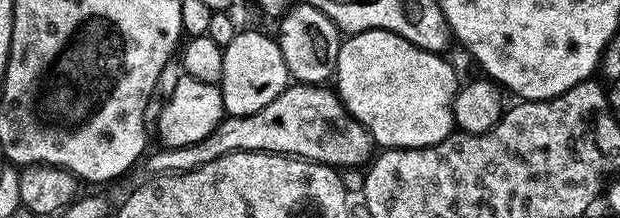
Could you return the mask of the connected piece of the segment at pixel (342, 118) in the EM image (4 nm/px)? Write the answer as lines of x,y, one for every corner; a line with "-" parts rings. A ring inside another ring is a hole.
293,82
283,90
283,94
279,94
279,98
275,98
275,102
263,106
263,110
255,114
226,115
219,126
215,126
215,130
200,142
158,149
158,152
150,151
144,161
146,170
153,172
149,174
190,172
232,152
279,152
282,156
300,156
303,160
344,170
356,164
368,165
375,145
371,134
345,109
332,87

